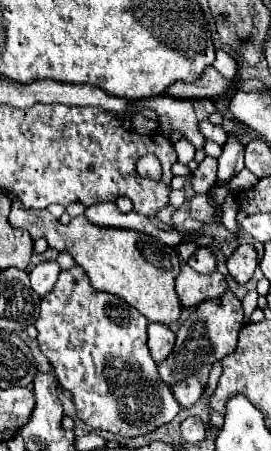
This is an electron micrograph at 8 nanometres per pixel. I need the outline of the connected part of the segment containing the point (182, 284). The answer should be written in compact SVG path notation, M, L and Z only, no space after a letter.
M184 263L180 275L176 277L176 293L184 307L198 307L202 301L220 299L226 291L226 277L218 271L212 275L202 275L196 273L188 263Z

